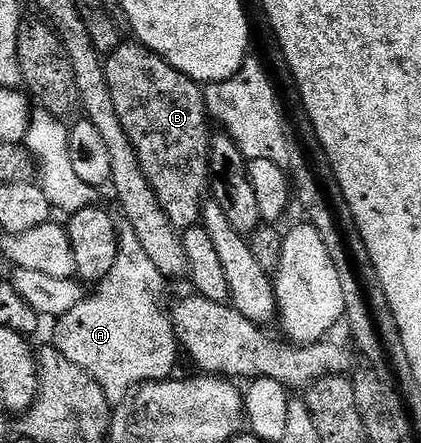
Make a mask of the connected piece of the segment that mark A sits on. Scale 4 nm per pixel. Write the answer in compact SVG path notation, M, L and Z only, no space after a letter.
M123 217L115 220L116 240L118 241L118 257L114 261L114 269L110 269L107 279L99 284L96 296L85 298L84 301L62 317L55 320L56 350L66 357L78 369L82 369L100 386L101 393L108 398L109 404L119 405L129 398L145 383L158 383L173 374L176 367L176 351L178 355L178 340L174 319L171 314L164 315L160 307L148 307L144 299L135 299L128 287L152 287L162 279L160 270L150 261L146 249L142 249L142 241L138 241L138 233L134 233L134 225Z

